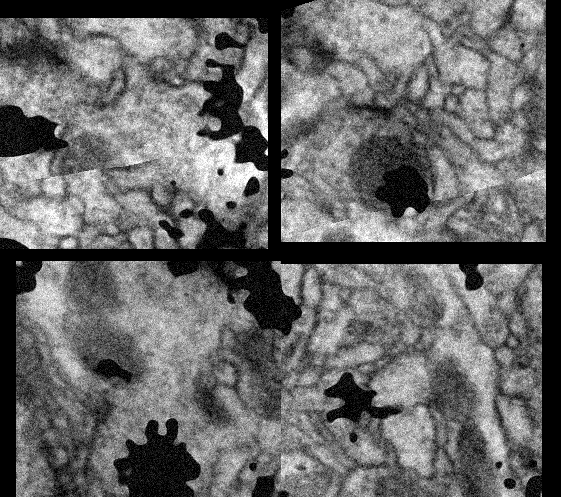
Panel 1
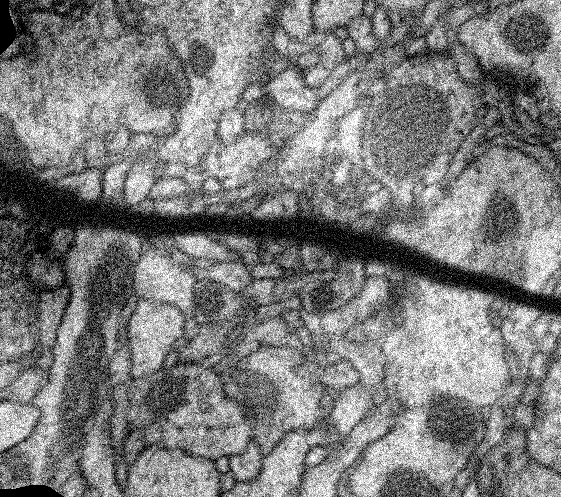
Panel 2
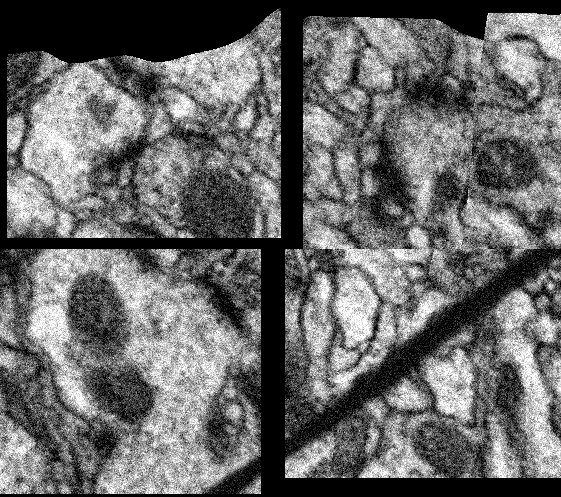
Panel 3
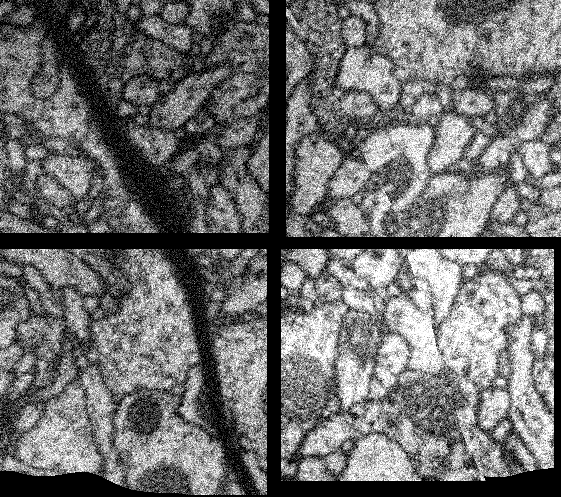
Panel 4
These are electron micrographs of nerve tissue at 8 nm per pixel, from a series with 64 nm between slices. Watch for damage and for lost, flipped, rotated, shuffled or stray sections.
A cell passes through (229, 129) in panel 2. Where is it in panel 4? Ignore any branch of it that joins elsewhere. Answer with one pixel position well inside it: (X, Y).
(353, 33)

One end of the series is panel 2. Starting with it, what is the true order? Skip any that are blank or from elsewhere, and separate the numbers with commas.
2, 1, 3, 4

